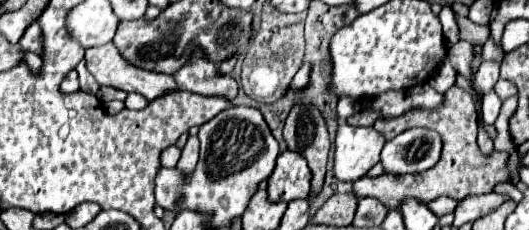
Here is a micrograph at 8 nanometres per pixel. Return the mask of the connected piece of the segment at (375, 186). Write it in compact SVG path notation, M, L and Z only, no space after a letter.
M453 85L443 95L443 105L433 111L425 109L413 109L403 113L395 119L377 119L373 125L377 131L381 131L385 139L391 140L399 133L413 127L429 127L435 129L441 135L443 151L441 159L433 169L427 169L425 173L413 173L405 177L383 173L377 177L361 177L353 181L353 193L355 197L373 197L381 201L387 209L399 209L403 201L417 199L421 203L429 203L441 195L449 195L453 199L463 199L467 195L481 195L491 193L493 185L499 181L509 181L507 171L507 153L493 151L491 157L485 157L477 147L478 122L475 103L469 93Z

